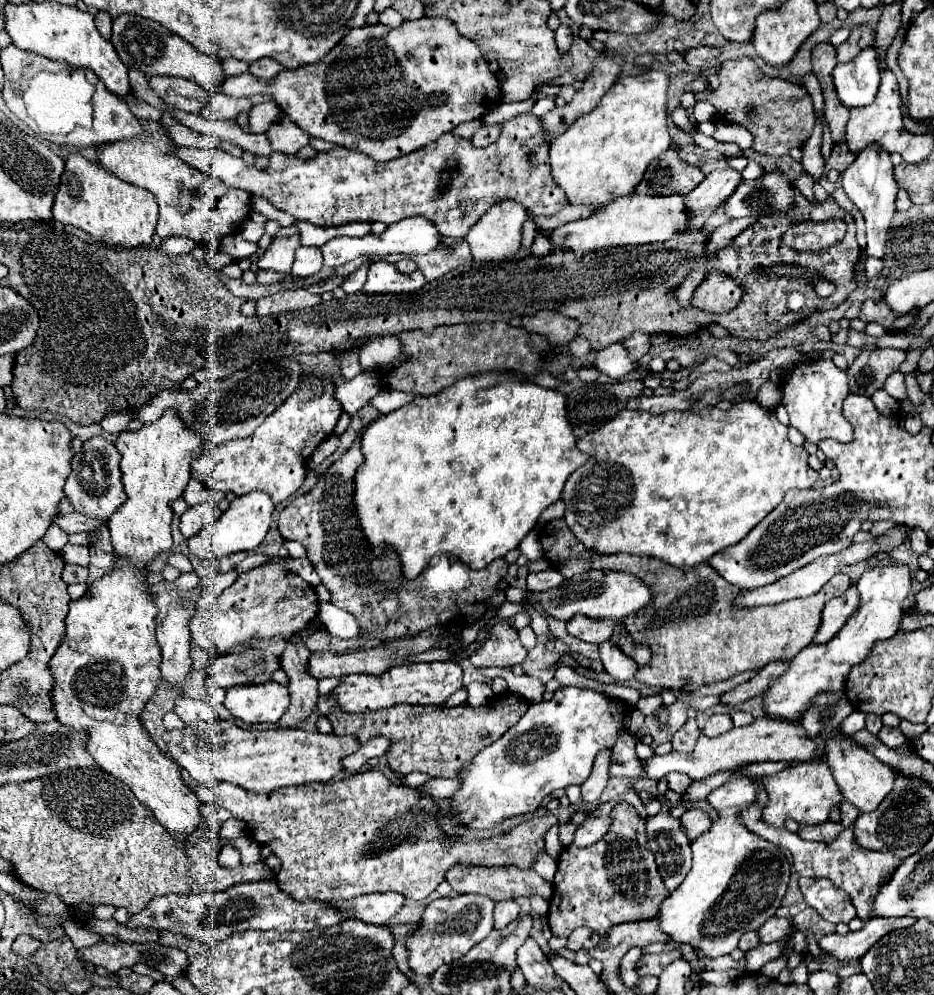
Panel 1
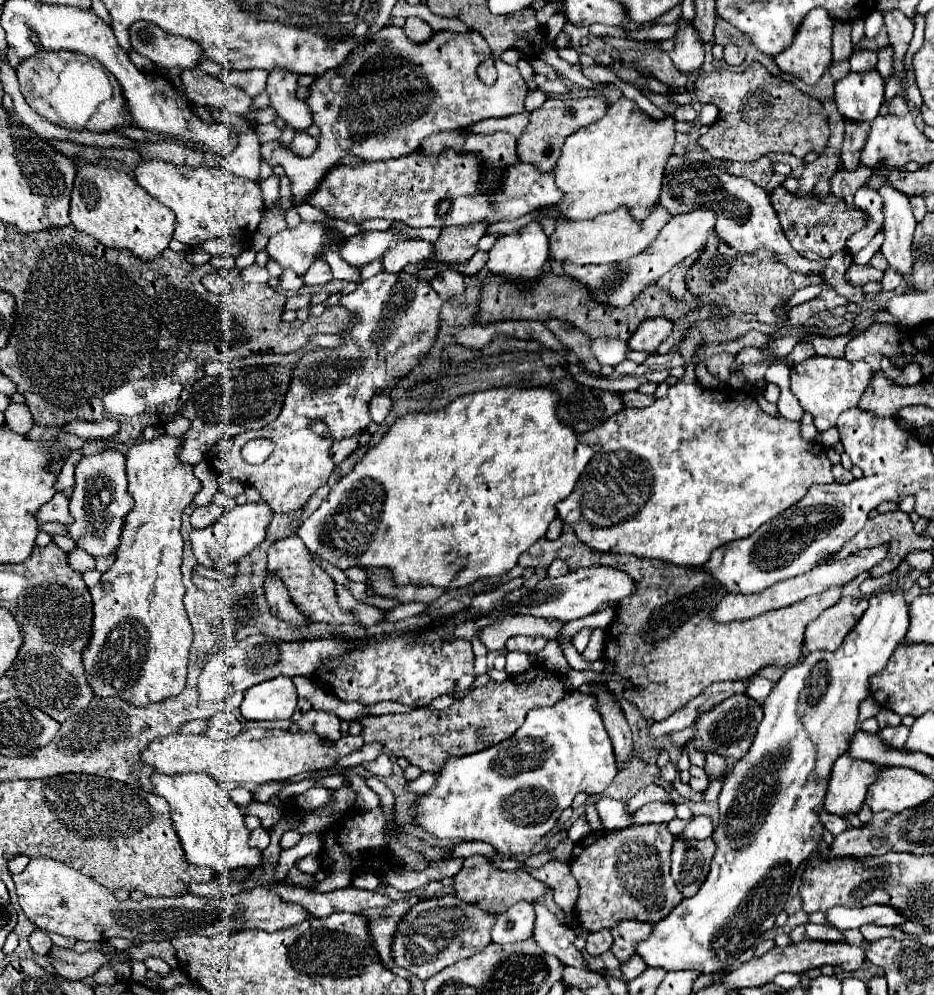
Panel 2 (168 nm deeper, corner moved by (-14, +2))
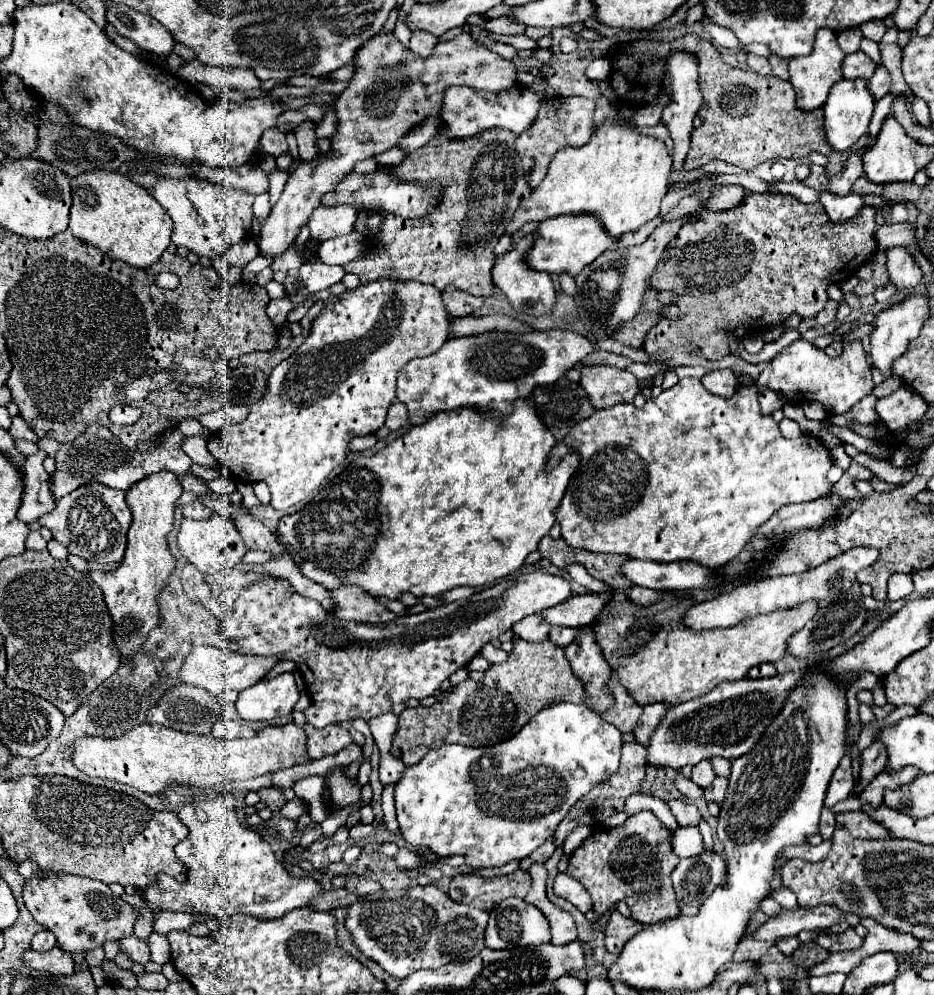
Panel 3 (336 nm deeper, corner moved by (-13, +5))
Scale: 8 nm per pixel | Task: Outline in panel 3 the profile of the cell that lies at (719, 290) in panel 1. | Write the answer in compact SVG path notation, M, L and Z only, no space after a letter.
M749 193L749 197L745 197L745 201L735 209L723 213L709 213L701 209L693 221L681 227L677 239L671 241L665 257L649 277L649 285L657 291L677 293L681 317L663 317L655 327L651 327L643 349L651 355L661 355L667 349L691 343L697 345L707 359L717 361L729 353L727 341L731 337L747 335L749 329L785 321L793 313L801 315L803 319L817 317L829 299L827 287L851 277L875 255L875 227L873 207L863 207L855 217L835 223L829 219L821 203L801 203L791 195Z

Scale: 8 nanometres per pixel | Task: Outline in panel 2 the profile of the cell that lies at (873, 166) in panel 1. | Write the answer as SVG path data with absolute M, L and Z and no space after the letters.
M884 184L878 190L884 198L884 244L880 252L888 260L888 266L894 268L900 276L908 276L914 270L912 256L912 234L916 220L910 210L908 196Z

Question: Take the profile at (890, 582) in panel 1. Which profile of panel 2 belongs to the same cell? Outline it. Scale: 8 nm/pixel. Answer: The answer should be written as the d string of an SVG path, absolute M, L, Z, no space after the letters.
M900 590L874 594L870 598L870 608L860 618L860 624L854 632L850 632L850 636L846 636L836 652L818 650L806 654L802 662L790 666L780 682L774 684L764 702L764 720L758 726L748 754L738 760L734 770L730 770L724 778L718 798L720 822L712 834L716 856L712 860L710 876L696 896L682 900L682 904L678 904L666 920L652 926L652 934L646 940L636 944L636 954L648 968L662 968L666 972L696 970L698 974L728 970L758 936L774 928L776 914L784 910L794 872L816 852L818 840L822 840L824 826L818 816L824 806L832 766L848 752L850 738L858 730L858 704L870 694L868 678L888 664L888 658L906 634L910 624L906 608L908 604Z

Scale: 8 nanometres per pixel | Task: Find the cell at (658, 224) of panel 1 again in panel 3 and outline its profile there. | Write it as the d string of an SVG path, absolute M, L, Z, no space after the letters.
M583 213L581 217L553 217L549 221L541 221L539 229L535 231L535 245L527 255L527 263L537 271L567 271L571 275L577 275L583 267L595 261L603 251L607 251L617 241L619 239L609 237L609 233L601 229L601 221L597 221L597 217L589 217L589 213Z

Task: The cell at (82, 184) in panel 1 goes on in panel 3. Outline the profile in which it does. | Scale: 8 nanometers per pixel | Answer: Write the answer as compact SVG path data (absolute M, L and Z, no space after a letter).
M93 171L93 173L81 173L81 177L71 179L71 195L73 195L73 205L71 205L71 217L69 217L69 229L75 237L95 245L103 253L107 253L111 259L121 259L133 267L149 267L153 265L161 253L167 249L171 243L171 229L173 221L165 213L165 209L155 201L151 193L147 193L145 187L133 183L125 175L117 171Z

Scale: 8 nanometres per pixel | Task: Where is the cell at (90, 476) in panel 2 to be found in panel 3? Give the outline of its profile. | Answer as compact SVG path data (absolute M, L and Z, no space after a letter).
M89 483L81 485L81 489L75 489L67 497L61 497L57 501L57 509L43 515L39 523L47 527L57 541L65 543L73 555L97 563L119 563L127 547L127 531L133 519L125 503L125 491Z

